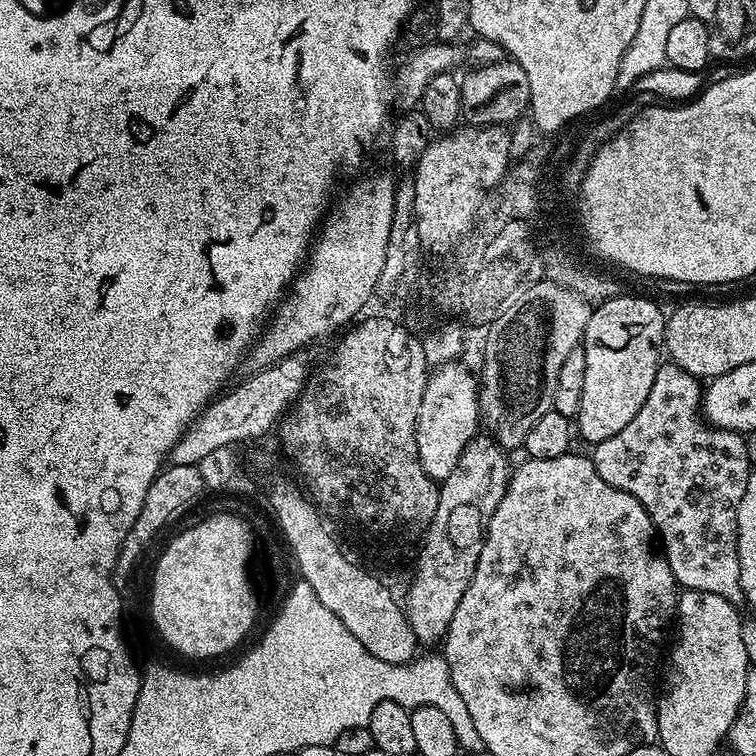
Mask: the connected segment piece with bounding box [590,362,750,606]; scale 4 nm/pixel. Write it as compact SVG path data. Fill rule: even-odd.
M661 363L642 410L638 410L633 420L624 429L618 430L614 438L606 438L606 442L595 445L591 449L590 459L594 470L602 474L605 482L610 482L610 486L638 498L638 502L644 504L652 519L655 535L662 545L662 555L681 589L718 594L718 598L726 598L737 606L745 603L738 562L736 519L750 475L748 445L741 433L713 428L705 420L702 384L697 377L674 363Z

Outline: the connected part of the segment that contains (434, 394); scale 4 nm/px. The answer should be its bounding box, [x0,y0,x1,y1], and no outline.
[416,362,481,482]

